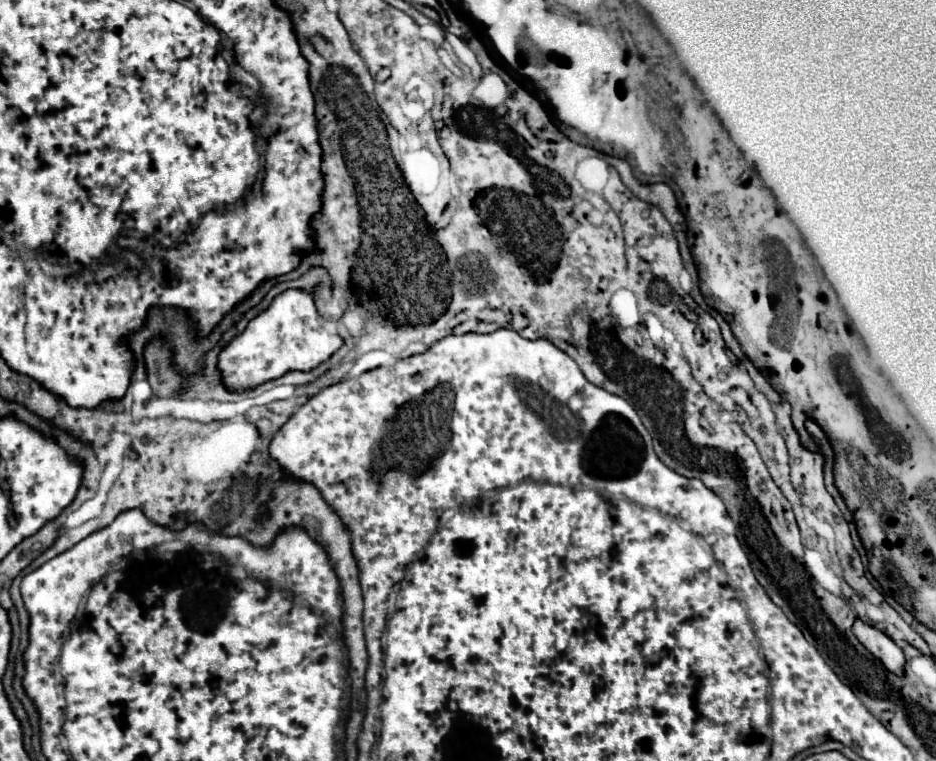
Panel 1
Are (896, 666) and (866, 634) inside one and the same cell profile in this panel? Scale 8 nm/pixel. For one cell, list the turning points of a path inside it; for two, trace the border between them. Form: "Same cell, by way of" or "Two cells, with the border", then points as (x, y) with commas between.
Same cell, by way of (886, 647)

